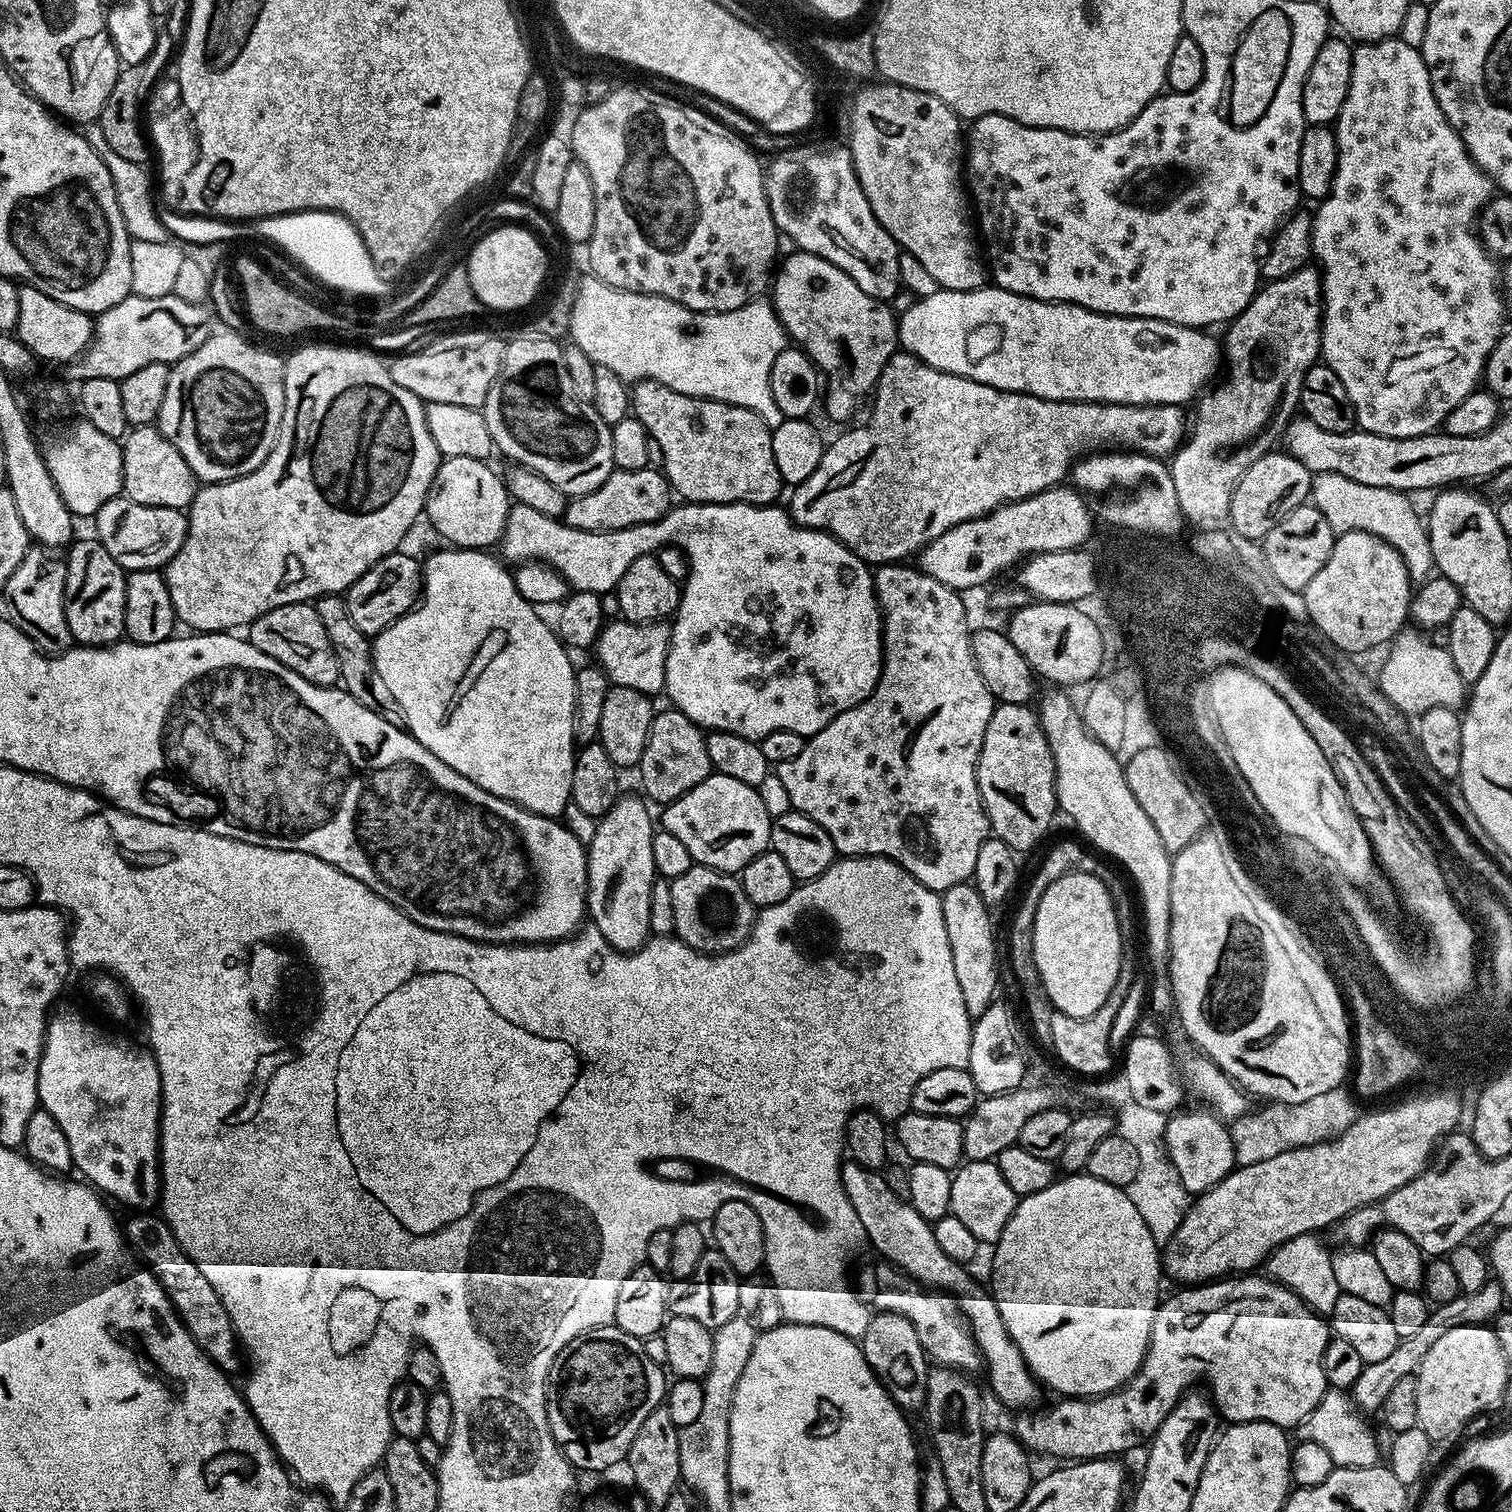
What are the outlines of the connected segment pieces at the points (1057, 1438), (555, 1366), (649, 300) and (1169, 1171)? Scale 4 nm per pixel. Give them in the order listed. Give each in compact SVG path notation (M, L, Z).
M1240 1274L1235 1278L1221 1278L1215 1282L1205 1283L1203 1286L1184 1286L1181 1292L1176 1292L1172 1297L1161 1299L1158 1310L1154 1314L1154 1326L1150 1330L1150 1342L1144 1355L1144 1360L1140 1364L1140 1369L1136 1375L1128 1381L1122 1388L1115 1392L1107 1392L1104 1396L1093 1396L1091 1398L1060 1398L1057 1404L1052 1404L1049 1408L1044 1408L1041 1412L1037 1410L1024 1410L1019 1413L1016 1420L1014 1435L1029 1453L1037 1452L1040 1456L1057 1456L1060 1462L1083 1462L1086 1460L1102 1460L1105 1458L1116 1458L1119 1452L1128 1452L1131 1448L1136 1448L1140 1443L1151 1441L1152 1435L1162 1426L1166 1414L1174 1410L1174 1406L1185 1392L1189 1391L1200 1379L1203 1378L1208 1383L1207 1391L1210 1399L1216 1405L1217 1413L1221 1417L1225 1416L1225 1421L1234 1424L1245 1424L1246 1422L1270 1422L1285 1430L1295 1429L1296 1425L1304 1421L1305 1416L1309 1416L1318 1406L1318 1402L1324 1397L1324 1393L1329 1391L1326 1382L1326 1374L1322 1370L1322 1354L1326 1350L1330 1339L1329 1321L1319 1312L1313 1312L1299 1296L1290 1288L1283 1284L1276 1283L1267 1275L1261 1274Z
M609 1326L583 1332L574 1342L562 1346L554 1358L548 1375L548 1425L556 1445L569 1464L581 1473L604 1472L623 1461L650 1410L661 1407L666 1396L665 1369L646 1358L641 1340L626 1334L621 1328Z
M596 276L579 277L574 298L574 314L568 327L571 339L596 365L605 364L626 382L653 380L670 386L670 390L687 396L701 396L707 400L742 406L773 429L786 417L774 406L770 394L770 366L786 347L786 333L767 299L757 298L729 312L695 312L673 300L650 296L646 292L623 292L611 288Z
M1122 1074L1106 1078L1106 1104L1120 1106L1120 1120L1118 1116L1114 1134L1125 1138L1126 1142L1133 1142L1135 1150L1139 1152L1137 1176L1127 1185L1125 1192L1137 1207L1138 1214L1147 1222L1156 1244L1167 1245L1190 1207L1190 1194L1182 1186L1178 1172L1169 1162L1163 1146L1167 1115L1135 1102L1133 1094L1130 1093L1130 1085Z

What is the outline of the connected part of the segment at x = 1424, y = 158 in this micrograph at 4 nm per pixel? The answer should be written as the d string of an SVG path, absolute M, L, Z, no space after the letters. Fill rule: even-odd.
M1400 39L1369 40L1353 47L1350 90L1346 94L1346 102L1342 102L1340 116L1334 125L1338 162L1330 190L1315 205L1316 212L1312 216L1312 254L1322 277L1322 360L1330 370L1334 370L1334 374L1338 374L1338 378L1342 378L1342 386L1346 386L1346 394L1350 394L1350 402L1356 407L1359 431L1382 434L1386 438L1414 438L1437 431L1450 410L1454 410L1454 406L1458 406L1462 398L1477 391L1487 358L1495 350L1506 328L1506 301L1501 295L1502 268L1497 257L1491 255L1480 243L1477 232L1480 213L1494 195L1492 179L1470 158L1462 138L1454 130L1454 126L1450 126L1446 114L1442 114L1434 98L1430 70L1421 49L1415 43L1407 44Z

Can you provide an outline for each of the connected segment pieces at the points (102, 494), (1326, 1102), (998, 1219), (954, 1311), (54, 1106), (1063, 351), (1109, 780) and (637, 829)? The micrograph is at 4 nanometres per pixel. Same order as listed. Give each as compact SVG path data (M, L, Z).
M76 418L61 436L53 438L52 444L45 443L42 451L50 478L54 478L54 486L58 486L58 494L62 494L62 502L66 502L73 517L95 517L106 502L121 495L124 486L121 441L102 434L88 420Z
M1340 1085L1334 1090L1326 1090L1325 1094L1318 1094L1317 1097L1308 1098L1304 1102L1292 1104L1272 1102L1265 1105L1265 1109L1260 1112L1254 1110L1235 1117L1229 1132L1237 1165L1264 1162L1286 1150L1325 1143L1342 1135L1360 1115L1356 1103L1358 1103L1357 1099L1351 1089Z
M969 1160L955 1169L950 1186L951 1215L956 1216L981 1245L995 1245L1017 1203L1014 1190L1010 1190L1006 1178L1002 1178L1002 1170L998 1170L995 1160Z
M887 1262L879 1263L866 1269L860 1276L859 1291L863 1299L876 1312L893 1312L908 1316L910 1326L914 1326L915 1332L918 1333L918 1342L922 1342L924 1354L929 1361L961 1374L976 1374L972 1372L981 1371L984 1368L984 1360L972 1337L972 1329L968 1327L959 1307L945 1293L926 1290L923 1284L913 1282L900 1269L893 1268Z
M57 1011L55 1015L49 1019L48 1028L44 1032L44 1052L40 1056L40 1069L38 1070L38 1094L40 1099L38 1101L39 1107L46 1109L50 1114L54 1114L54 1119L58 1122L58 1126L62 1126L62 1134L66 1134L66 1142L70 1142L70 1154L72 1155L72 1163L74 1165L75 1171L78 1173L85 1181L90 1182L91 1187L99 1190L105 1197L113 1196L120 1204L129 1204L132 1210L148 1210L148 1208L157 1203L160 1198L160 1099L162 1098L162 1078L160 1077L160 1071L156 1065L156 1058L152 1055L151 1051L147 1047L141 1046L140 1049L135 1052L130 1045L124 1040L119 1040L116 1036L107 1036L102 1029L96 1024L91 1024L88 1020L83 1020L76 1012L60 1012Z
M985 286L965 292L955 292L949 288L932 290L929 296L916 300L898 316L898 344L910 356L917 356L924 364L940 372L949 372L955 376L965 376L986 386L1000 388L1003 392L1025 392L1043 400L1075 400L1085 404L1178 404L1187 405L1195 401L1213 383L1212 375L1222 368L1222 344L1203 328L1187 328L1165 320L1151 320L1137 316L1107 316L1101 312L1090 312L1077 304L1057 304L1047 300L1035 300L1022 294L1014 294L1005 288Z
M1056 686L1049 689L1044 697L1039 697L1038 715L1056 767L1059 811L1065 812L1076 823L1077 830L1093 849L1101 848L1096 850L1105 857L1113 856L1117 865L1124 864L1123 871L1130 880L1132 875L1131 883L1134 888L1136 883L1140 904L1144 907L1144 940L1148 943L1148 956L1152 959L1153 970L1163 973L1168 963L1172 925L1172 856L1162 846L1162 838L1158 838L1154 822L1146 818L1146 810L1138 806L1138 798L1130 794L1130 786L1124 777L1124 764L1116 757L1119 755L1102 746L1102 742L1095 740L1086 730L1081 709L1072 705L1071 698L1064 693L1067 691Z
M621 795L616 805L604 816L599 817L594 830L594 838L586 845L588 853L587 915L591 923L602 934L602 938L606 938L610 947L627 953L638 951L650 939L652 930L650 926L650 890L658 879L651 845L654 833L652 816L648 813L649 805L639 795L637 796Z

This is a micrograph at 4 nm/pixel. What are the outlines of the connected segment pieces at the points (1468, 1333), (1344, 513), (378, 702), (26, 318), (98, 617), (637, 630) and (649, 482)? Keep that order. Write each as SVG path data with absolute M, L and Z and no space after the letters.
M1475 1324L1446 1330L1446 1334L1434 1342L1426 1358L1422 1358L1420 1368L1416 1371L1418 1427L1433 1442L1450 1439L1455 1432L1462 1431L1479 1412L1503 1401L1504 1388L1510 1381L1508 1372L1510 1365L1491 1327Z
M1317 472L1312 477L1310 503L1330 522L1333 532L1365 532L1382 538L1406 562L1408 575L1413 581L1423 582L1433 571L1430 538L1425 521L1412 505L1413 497L1406 492L1390 490L1382 486L1362 486L1362 482L1350 482L1342 474Z
M343 595L320 596L315 600L314 607L318 618L322 618L322 626L326 626L326 634L330 634L330 646L334 646L334 654L338 658L339 683L344 691L349 692L359 704L366 706L366 710L374 710L378 718L390 722L393 726L399 725L402 717L398 702L394 702L394 694L390 694L386 682L382 682L372 661L369 637L364 636L358 626L354 626L344 605Z
M31 286L20 288L18 294L18 322L14 329L17 340L23 342L26 350L32 352L37 361L54 360L61 366L67 365L88 349L92 341L94 320L82 310L74 310L54 298L50 294L42 294L42 290Z
M95 538L77 539L67 549L66 555L66 590L64 591L64 609L66 610L66 626L70 626L73 641L80 646L103 648L106 644L117 643L124 636L124 615L126 614L126 569Z
M616 618L616 621L605 623L594 645L596 652L595 663L605 673L609 681L617 688L629 688L646 694L649 698L656 698L664 692L664 679L666 678L666 658L670 650L670 642L674 635L671 623L657 622L655 624L635 624L633 620Z
M651 466L642 470L614 470L598 490L571 497L562 520L574 530L613 532L662 518L668 513L673 500L668 478L663 471Z

